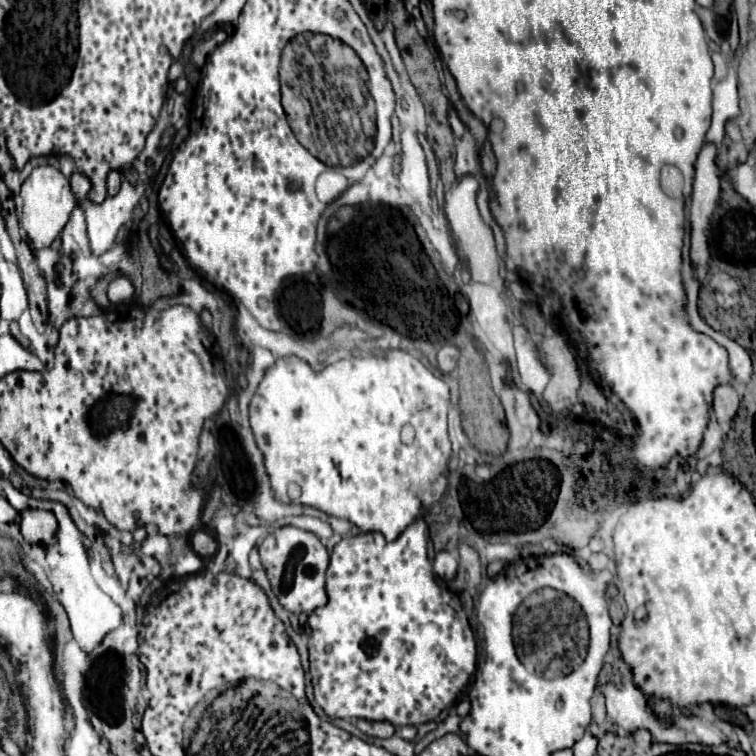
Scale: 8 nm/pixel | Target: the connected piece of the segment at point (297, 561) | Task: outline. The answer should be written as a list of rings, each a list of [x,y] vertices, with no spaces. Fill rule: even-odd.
[[[290,525],[282,527],[260,543],[260,559],[272,591],[284,609],[290,613],[312,613],[316,607],[326,605],[328,597],[324,591],[324,575],[328,567],[328,551],[316,535]]]

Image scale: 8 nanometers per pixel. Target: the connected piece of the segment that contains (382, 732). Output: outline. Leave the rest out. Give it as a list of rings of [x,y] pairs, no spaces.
[[[358,719],[356,725],[358,725],[358,729],[360,729],[362,733],[366,733],[366,735],[370,735],[370,737],[380,737],[380,739],[384,739],[384,737],[392,737],[392,735],[396,733],[394,725],[388,723],[388,721],[368,721],[368,719]]]

